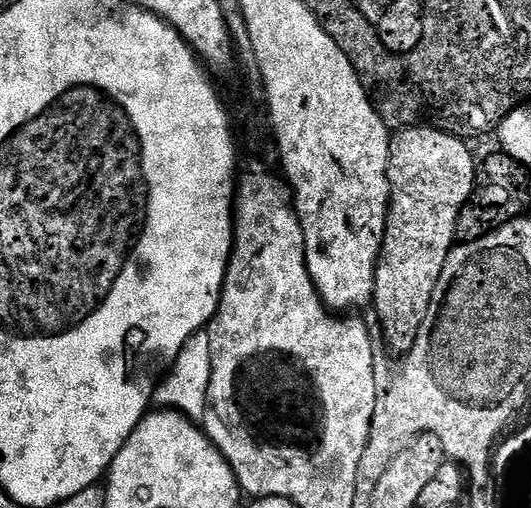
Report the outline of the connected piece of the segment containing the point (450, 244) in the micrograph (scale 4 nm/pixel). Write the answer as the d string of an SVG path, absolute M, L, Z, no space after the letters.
M403 126L391 138L391 153L387 163L391 207L387 210L383 249L379 252L379 264L375 268L373 309L379 315L379 324L383 327L383 336L388 346L398 354L411 352L417 344L417 334L429 314L441 270L451 249L457 244L457 218L471 196L471 191L475 189L477 160L471 157L467 143L466 139L454 136L451 132L442 132L440 128L430 126Z

